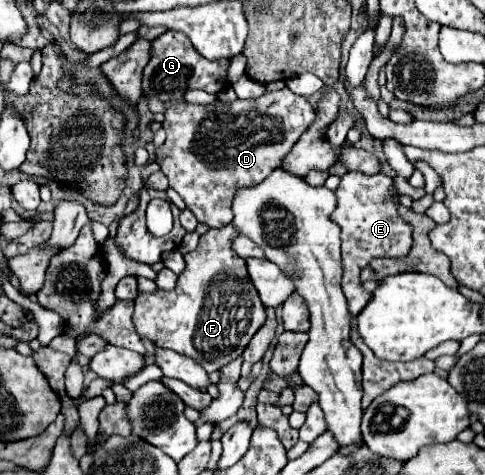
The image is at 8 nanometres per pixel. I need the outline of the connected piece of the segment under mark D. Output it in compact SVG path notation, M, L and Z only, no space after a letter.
M287 87L281 91L265 91L257 99L237 99L233 103L217 101L213 105L195 105L179 101L165 111L163 129L167 139L163 147L157 149L155 161L167 175L169 187L183 197L187 209L193 211L199 223L205 223L207 227L223 227L233 219L231 201L235 189L261 183L277 165L283 163L283 157L291 151L295 141L299 141L299 137L311 127L311 121L315 121L315 109L305 97L295 95Z

